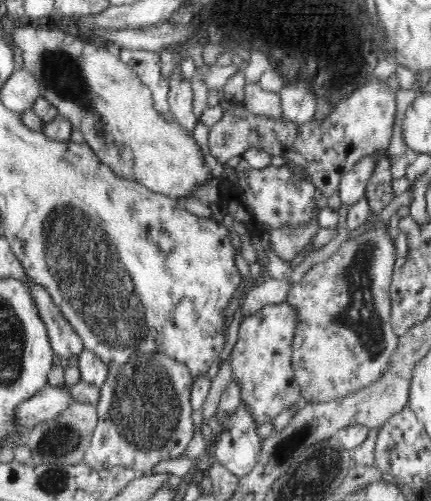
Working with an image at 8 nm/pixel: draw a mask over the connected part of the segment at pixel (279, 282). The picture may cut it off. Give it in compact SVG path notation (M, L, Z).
M287 276L276 280L267 278L266 282L252 287L244 302L240 304L242 319L250 314L256 314L264 306L285 302L293 286L288 279Z

